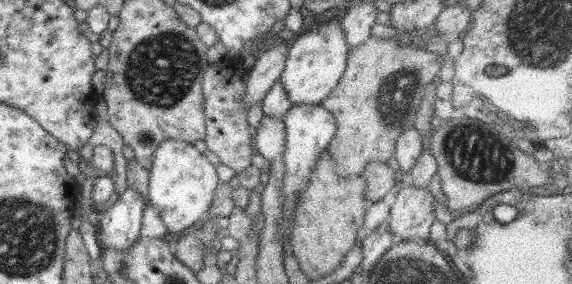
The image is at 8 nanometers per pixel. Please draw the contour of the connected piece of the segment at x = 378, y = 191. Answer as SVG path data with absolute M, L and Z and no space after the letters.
M379 161L369 163L362 178L366 181L365 198L368 204L382 201L387 193L396 189L394 172L389 165Z

